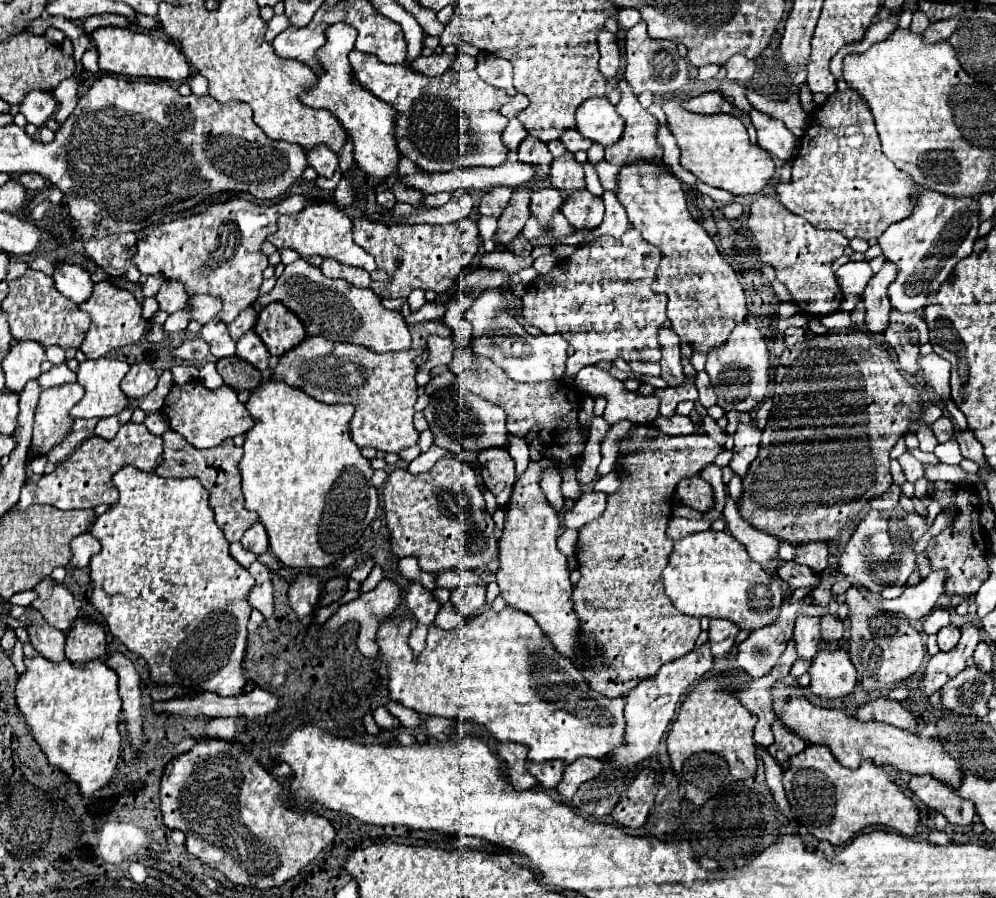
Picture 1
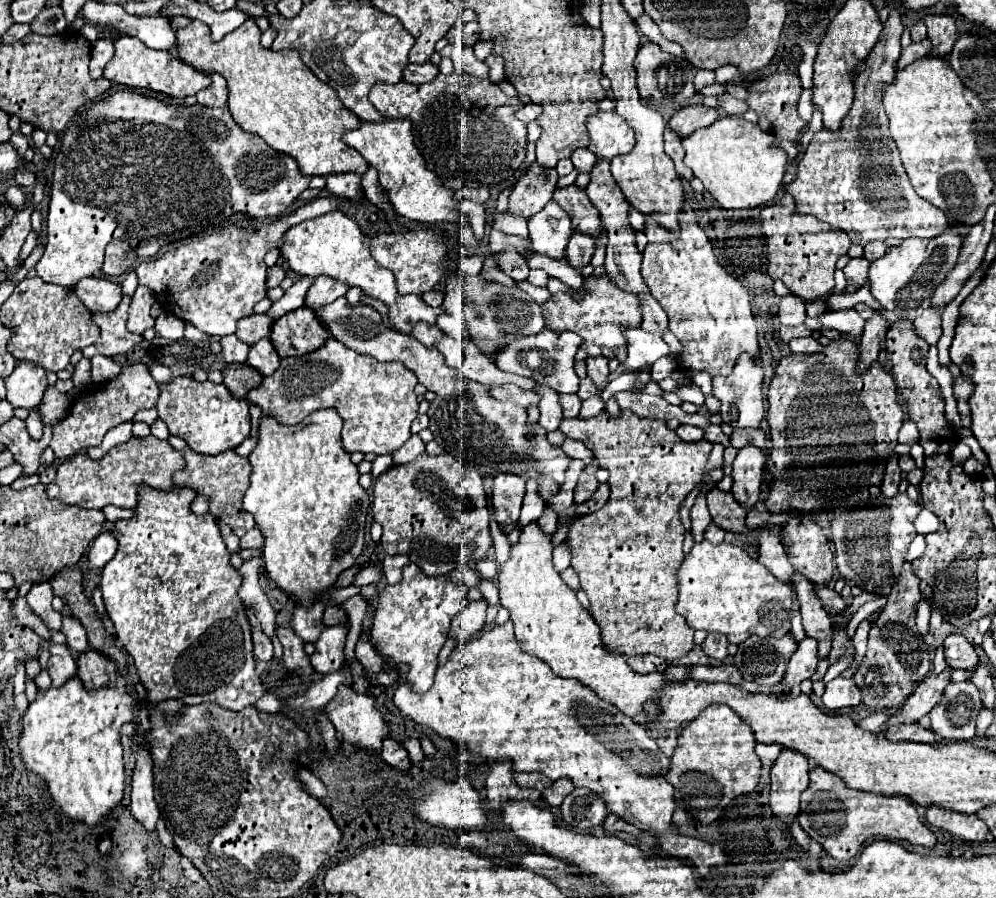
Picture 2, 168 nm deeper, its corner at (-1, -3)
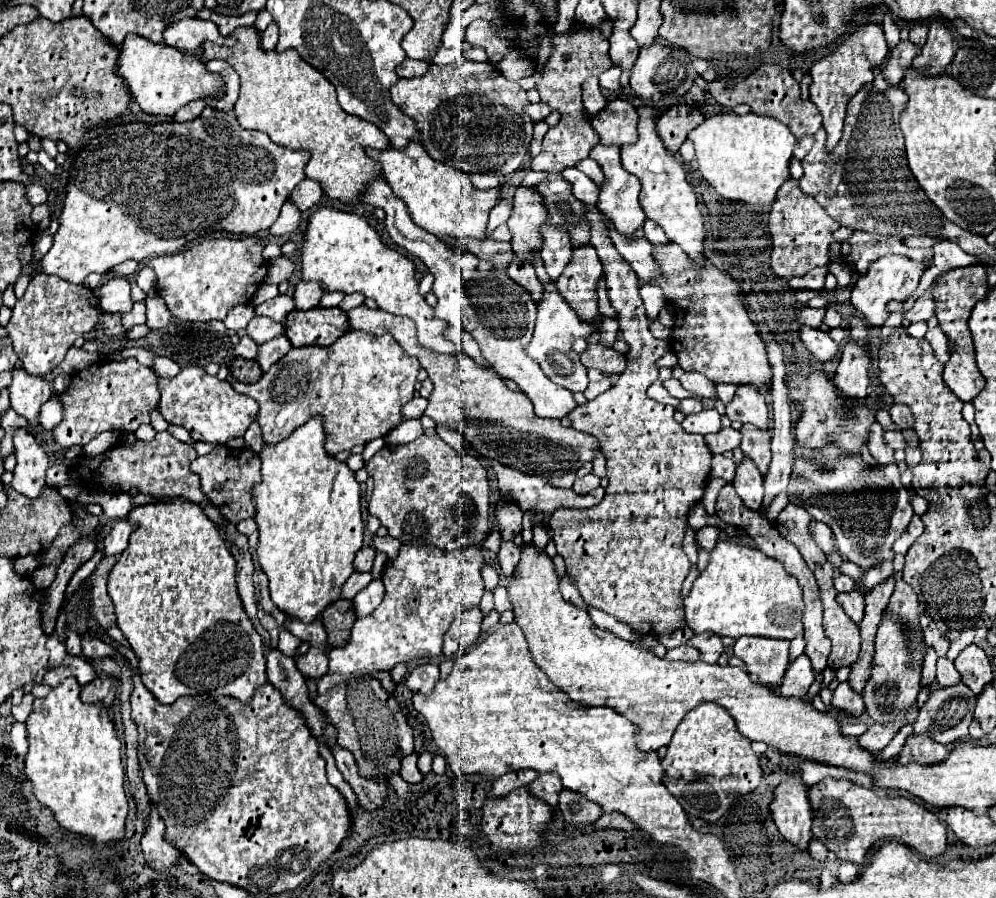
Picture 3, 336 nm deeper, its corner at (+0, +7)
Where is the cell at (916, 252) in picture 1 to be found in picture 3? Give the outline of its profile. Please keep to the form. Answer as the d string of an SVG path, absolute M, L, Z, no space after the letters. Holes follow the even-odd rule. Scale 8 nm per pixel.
M889 254L889 256L881 256L877 258L869 270L857 280L853 292L851 292L851 304L855 306L857 314L861 314L865 318L865 322L869 326L881 326L887 320L887 310L885 304L889 300L899 300L905 302L919 286L921 276L923 276L923 262L915 262L907 256L899 256L899 254Z

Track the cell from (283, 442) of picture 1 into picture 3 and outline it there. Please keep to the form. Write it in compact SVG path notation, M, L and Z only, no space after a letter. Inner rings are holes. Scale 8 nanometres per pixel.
M323 416L309 418L303 426L295 428L285 440L277 444L263 444L261 482L253 486L255 522L259 526L257 560L269 578L271 600L289 616L311 622L327 604L339 600L343 582L353 574L355 552L363 546L363 520L361 520L361 488L355 472L339 462L325 450L325 424Z

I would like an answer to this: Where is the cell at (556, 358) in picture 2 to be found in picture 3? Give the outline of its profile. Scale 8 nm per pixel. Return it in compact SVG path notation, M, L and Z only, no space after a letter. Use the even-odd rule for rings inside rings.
M549 278L549 282L543 284L543 298L539 300L537 310L537 324L531 342L525 346L525 352L539 362L543 372L559 386L571 390L571 392L583 392L589 384L587 370L579 362L579 354L573 352L573 342L579 338L589 338L597 334L597 328L593 324L585 324L575 310L571 310L569 304L565 304L565 298L557 292L555 280Z

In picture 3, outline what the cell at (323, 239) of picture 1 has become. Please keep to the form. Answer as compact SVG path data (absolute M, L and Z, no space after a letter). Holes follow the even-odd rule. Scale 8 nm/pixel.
M319 206L307 220L301 246L301 268L303 280L323 282L327 292L343 290L351 294L357 290L367 298L373 298L381 310L411 318L417 324L417 334L424 347L456 356L461 352L457 344L445 339L445 322L433 316L431 306L419 294L419 282L413 276L413 262L397 250L389 250L365 218L353 212Z

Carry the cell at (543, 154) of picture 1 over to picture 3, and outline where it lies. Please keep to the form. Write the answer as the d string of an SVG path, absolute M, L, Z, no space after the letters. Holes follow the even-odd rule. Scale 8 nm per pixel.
M517 186L513 196L513 212L507 220L509 230L513 234L511 246L513 252L523 254L525 260L533 262L529 254L541 248L539 226L547 218L547 208L543 204L543 196L535 192L531 186Z

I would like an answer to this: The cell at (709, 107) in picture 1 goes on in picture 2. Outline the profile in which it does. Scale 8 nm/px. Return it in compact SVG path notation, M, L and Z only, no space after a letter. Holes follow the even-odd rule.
M686 106L678 110L670 122L668 128L678 134L678 138L686 138L698 128L706 128L712 122L718 120L718 110L716 108L706 108L706 106Z

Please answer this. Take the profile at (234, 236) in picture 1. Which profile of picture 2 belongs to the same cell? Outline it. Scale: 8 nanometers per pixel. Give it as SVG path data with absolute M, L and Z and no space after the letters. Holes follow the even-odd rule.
M320 196L302 204L296 212L282 216L254 232L236 226L222 226L212 234L182 242L178 248L160 254L156 262L138 264L136 274L140 284L148 286L156 294L156 300L166 312L188 320L192 326L210 336L234 334L238 320L250 316L254 304L266 294L266 252L282 246L282 238L288 228L308 218L332 212L336 210L336 204L338 202L334 198Z

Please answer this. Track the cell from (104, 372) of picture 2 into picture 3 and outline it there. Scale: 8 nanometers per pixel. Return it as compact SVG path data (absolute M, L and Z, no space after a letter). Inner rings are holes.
M155 356L153 358L153 370L158 377L167 378L167 376L175 376L181 368L179 368L179 364L177 362L173 362L173 360L169 360L169 358L165 356Z

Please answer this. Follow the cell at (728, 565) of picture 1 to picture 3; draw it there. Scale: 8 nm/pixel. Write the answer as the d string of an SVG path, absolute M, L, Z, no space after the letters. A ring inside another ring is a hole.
M719 540L715 548L709 552L709 564L707 568L697 576L691 592L683 598L685 606L685 620L687 626L695 632L713 632L717 636L767 636L767 638L785 638L791 640L799 632L803 632L801 624L801 612L803 612L803 600L801 600L801 586L795 580L795 576L787 574L785 568L761 554L757 548L741 546L733 540Z

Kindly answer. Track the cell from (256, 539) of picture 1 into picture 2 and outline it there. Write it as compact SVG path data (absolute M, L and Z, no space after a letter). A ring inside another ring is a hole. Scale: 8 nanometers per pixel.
M252 528L250 532L246 532L240 538L240 548L254 548L254 550L258 550L258 548L262 548L262 544L264 544L264 536L262 536L262 532L258 528Z

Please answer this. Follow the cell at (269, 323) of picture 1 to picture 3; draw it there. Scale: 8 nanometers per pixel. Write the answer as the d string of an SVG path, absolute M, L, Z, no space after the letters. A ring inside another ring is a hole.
M339 308L293 310L287 314L285 336L293 346L329 346L349 330L347 314Z

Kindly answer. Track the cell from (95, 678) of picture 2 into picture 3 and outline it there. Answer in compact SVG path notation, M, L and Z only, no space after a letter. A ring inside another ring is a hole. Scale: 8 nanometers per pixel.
M97 676L95 680L91 680L89 684L83 686L81 690L81 700L85 702L103 702L107 708L113 704L115 700L115 688L117 688L117 678L115 676Z

